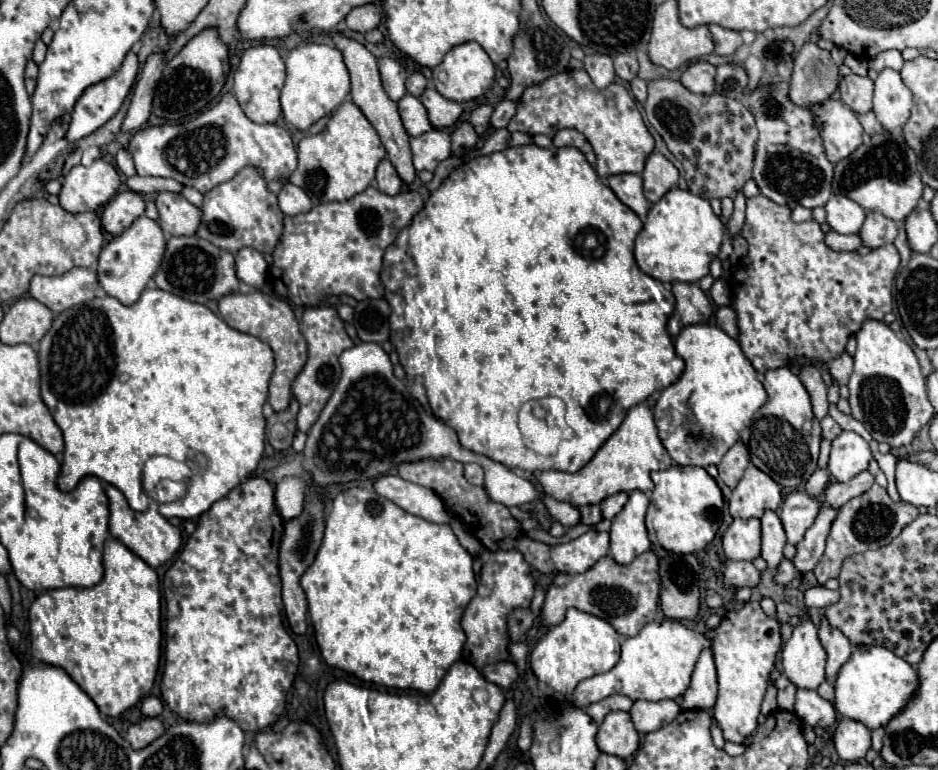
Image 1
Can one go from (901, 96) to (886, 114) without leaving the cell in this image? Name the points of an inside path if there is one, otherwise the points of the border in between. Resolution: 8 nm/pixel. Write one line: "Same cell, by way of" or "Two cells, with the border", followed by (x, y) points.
Same cell, by way of (898, 105)

